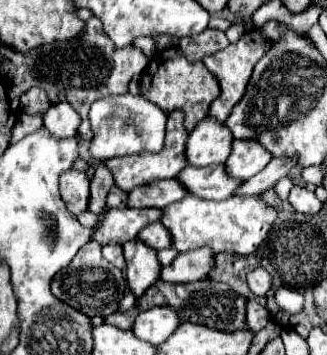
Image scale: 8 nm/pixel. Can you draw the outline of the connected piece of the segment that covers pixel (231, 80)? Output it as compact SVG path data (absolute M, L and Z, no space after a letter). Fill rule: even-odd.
M251 29L247 31L237 43L231 43L227 45L223 51L219 53L213 53L209 57L203 59L203 63L207 65L207 69L219 79L219 85L221 85L221 95L211 103L209 107L209 115L219 119L219 121L225 121L225 117L229 117L231 109L241 101L241 97L245 95L245 87L251 79L251 73L253 73L253 67L255 63L269 51L269 41L257 31L257 29Z

